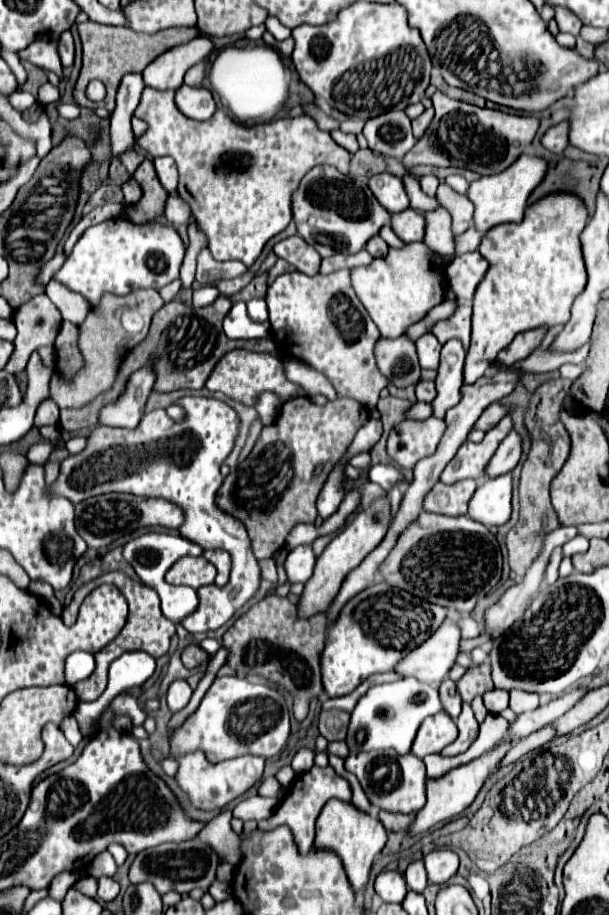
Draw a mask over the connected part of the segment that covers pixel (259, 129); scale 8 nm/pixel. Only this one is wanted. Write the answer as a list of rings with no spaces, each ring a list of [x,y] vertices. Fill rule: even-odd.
[[[144,88],[140,106],[134,112],[136,118],[144,120],[148,124],[148,130],[136,140],[138,148],[156,158],[156,156],[172,156],[178,164],[180,172],[180,186],[182,186],[182,200],[188,202],[192,216],[200,230],[206,234],[206,246],[214,260],[240,260],[246,266],[252,266],[252,262],[260,256],[264,244],[280,234],[292,220],[290,212],[290,194],[298,186],[300,178],[318,164],[330,164],[338,168],[344,174],[350,174],[350,160],[352,154],[338,146],[330,132],[324,132],[316,126],[316,122],[310,116],[300,118],[280,118],[268,124],[256,124],[256,126],[240,126],[234,122],[224,110],[218,110],[210,120],[196,122],[186,118],[176,102],[174,92],[156,92],[152,88]]]

